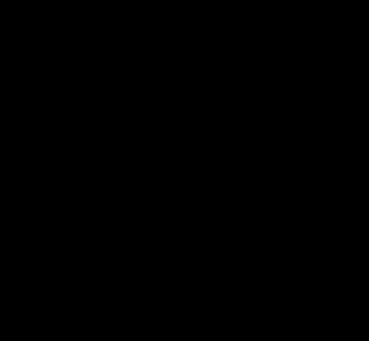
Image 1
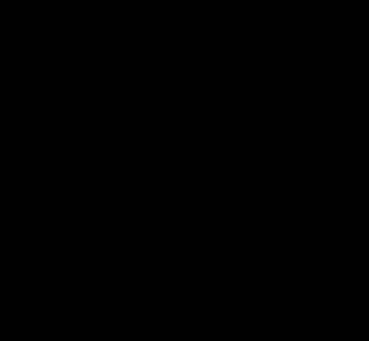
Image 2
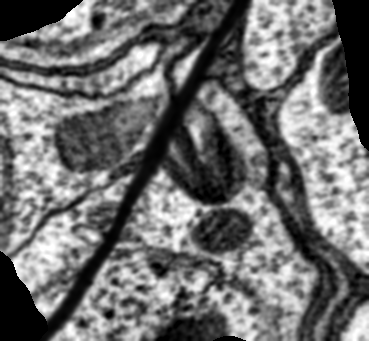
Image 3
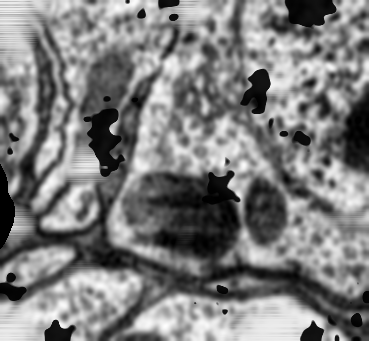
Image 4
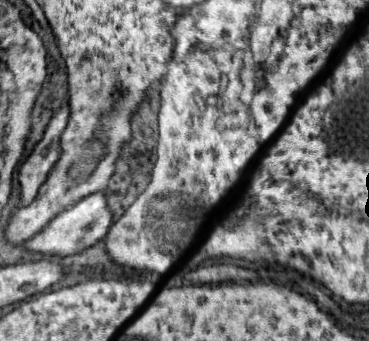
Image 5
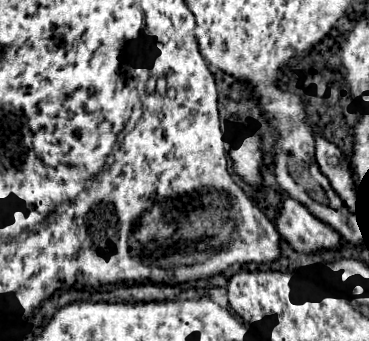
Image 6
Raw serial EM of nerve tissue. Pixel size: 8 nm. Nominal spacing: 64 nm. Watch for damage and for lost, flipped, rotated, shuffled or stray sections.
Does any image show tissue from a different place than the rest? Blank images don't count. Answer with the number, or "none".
none

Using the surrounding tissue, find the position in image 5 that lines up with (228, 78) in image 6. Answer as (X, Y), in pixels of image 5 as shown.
(143, 88)

